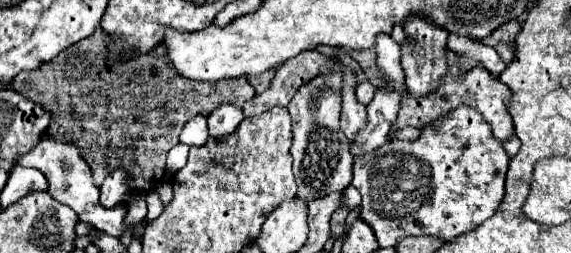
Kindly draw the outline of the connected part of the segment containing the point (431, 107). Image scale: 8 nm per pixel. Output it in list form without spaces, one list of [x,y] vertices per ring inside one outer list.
[[[473,67],[471,71],[467,71],[467,81],[455,81],[455,77],[447,77],[445,73],[443,85],[439,85],[437,93],[431,93],[431,97],[411,97],[407,89],[403,91],[403,105],[399,109],[399,117],[395,119],[395,129],[403,129],[403,127],[423,129],[427,125],[433,125],[435,119],[445,117],[447,113],[451,113],[451,109],[457,109],[459,105],[475,105],[475,109],[479,109],[479,113],[483,113],[483,117],[493,127],[493,135],[499,141],[507,141],[513,135],[513,121],[507,113],[509,97],[511,97],[511,91],[507,89],[507,85],[497,81],[483,67]]]

